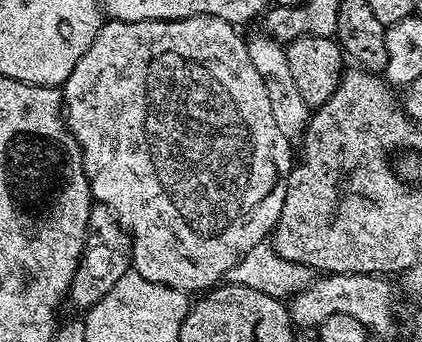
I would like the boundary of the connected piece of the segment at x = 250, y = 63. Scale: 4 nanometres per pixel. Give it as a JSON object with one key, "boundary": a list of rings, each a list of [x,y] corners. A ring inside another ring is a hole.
{"boundary":[[[190,16],[186,20],[174,20],[167,22],[166,20],[138,20],[137,22],[117,22],[115,20],[105,21],[100,27],[98,36],[94,40],[94,44],[90,44],[90,48],[76,62],[76,66],[70,72],[70,76],[64,82],[62,87],[62,110],[66,115],[68,128],[72,135],[78,140],[81,150],[84,152],[84,171],[88,177],[88,184],[92,189],[92,197],[97,203],[105,202],[107,209],[118,219],[121,226],[128,231],[132,239],[132,264],[135,273],[142,275],[146,280],[157,282],[163,286],[169,286],[175,290],[183,290],[185,292],[193,292],[192,290],[200,290],[199,292],[207,292],[217,284],[223,283],[225,279],[231,275],[232,270],[242,260],[242,256],[246,256],[246,252],[250,252],[250,248],[261,245],[265,241],[264,238],[273,233],[276,229],[276,221],[280,219],[282,212],[282,204],[286,200],[286,188],[288,187],[288,177],[294,165],[294,150],[292,154],[292,146],[289,135],[282,132],[282,128],[278,128],[278,120],[274,120],[274,112],[270,109],[270,95],[266,92],[266,84],[262,84],[262,76],[258,76],[258,68],[254,68],[254,60],[250,60],[250,52],[245,35],[240,35],[235,25],[221,18],[214,16]]]}

